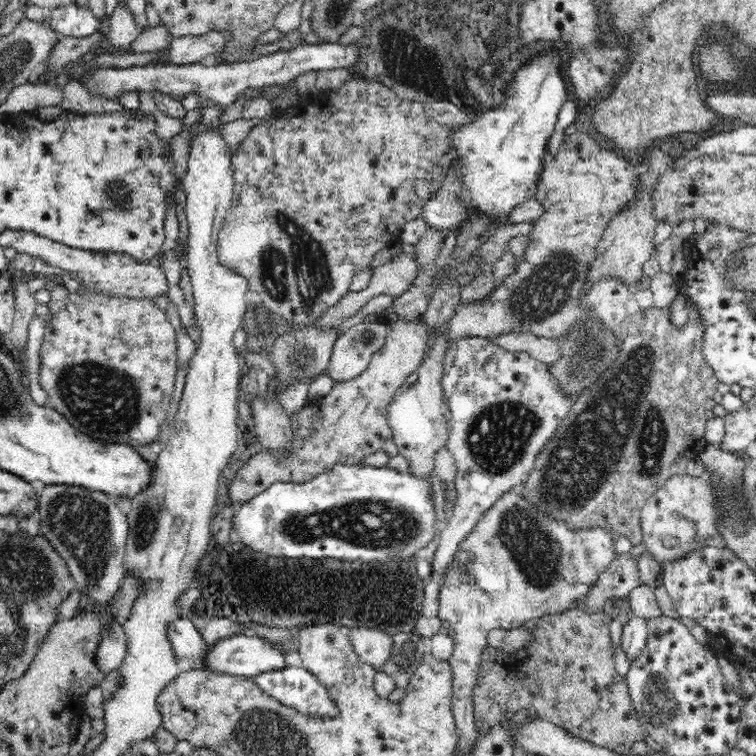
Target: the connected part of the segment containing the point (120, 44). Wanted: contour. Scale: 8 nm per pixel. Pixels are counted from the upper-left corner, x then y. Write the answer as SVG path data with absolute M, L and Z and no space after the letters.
M118 6L114 9L112 15L108 16L108 19L110 26L108 38L110 43L112 43L108 52L112 54L115 52L130 52L129 48L135 38L141 33L141 29L133 22L129 10Z

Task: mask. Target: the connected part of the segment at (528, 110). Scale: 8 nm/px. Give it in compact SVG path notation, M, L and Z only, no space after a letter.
M560 52L538 54L528 66L516 71L500 108L490 107L490 112L482 118L461 125L449 137L449 148L454 144L458 156L466 162L460 180L464 182L462 198L470 202L470 210L482 210L498 218L500 224L508 224L506 216L518 204L535 199L543 175L546 144L554 132L562 105L568 101L568 86L560 66L564 66Z

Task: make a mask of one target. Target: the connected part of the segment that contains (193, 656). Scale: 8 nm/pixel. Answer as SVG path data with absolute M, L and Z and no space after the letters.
M190 616L186 619L178 618L170 624L168 639L176 657L185 658L192 669L208 671L206 667L208 644L197 631Z

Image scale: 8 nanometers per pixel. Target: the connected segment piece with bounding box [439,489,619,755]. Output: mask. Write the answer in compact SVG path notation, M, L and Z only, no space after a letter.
M512 489L505 492L486 512L484 516L480 518L478 524L472 529L472 532L468 533L468 536L459 544L458 550L452 559L452 562L447 567L445 575L443 578L443 583L440 585L439 590L439 617L445 623L446 628L451 628L454 630L455 634L453 637L453 654L450 656L449 664L452 670L452 712L453 718L455 719L455 726L457 727L457 732L459 735L459 742L457 743L456 749L460 755L466 755L476 744L479 735L478 728L476 727L476 718L473 709L473 690L476 686L476 681L480 671L480 664L482 661L481 653L486 646L486 634L492 628L502 628L502 630L517 629L521 627L522 624L528 622L531 618L540 618L544 615L552 613L562 613L566 611L571 602L586 598L590 588L596 584L598 576L601 572L604 572L608 568L608 564L614 560L616 555L616 550L614 549L614 544L616 544L617 539L616 532L612 530L601 530L601 528L591 528L582 530L572 530L564 526L564 522L557 522L556 519L549 518L548 515L544 514L544 511L536 510L536 507L532 506L532 503L528 502L528 499L524 499L520 495L519 489Z

